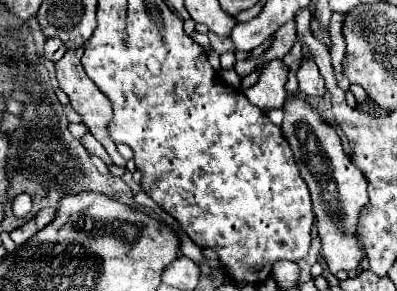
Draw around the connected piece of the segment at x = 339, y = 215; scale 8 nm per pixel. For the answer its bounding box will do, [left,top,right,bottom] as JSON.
[283,97,367,275]

